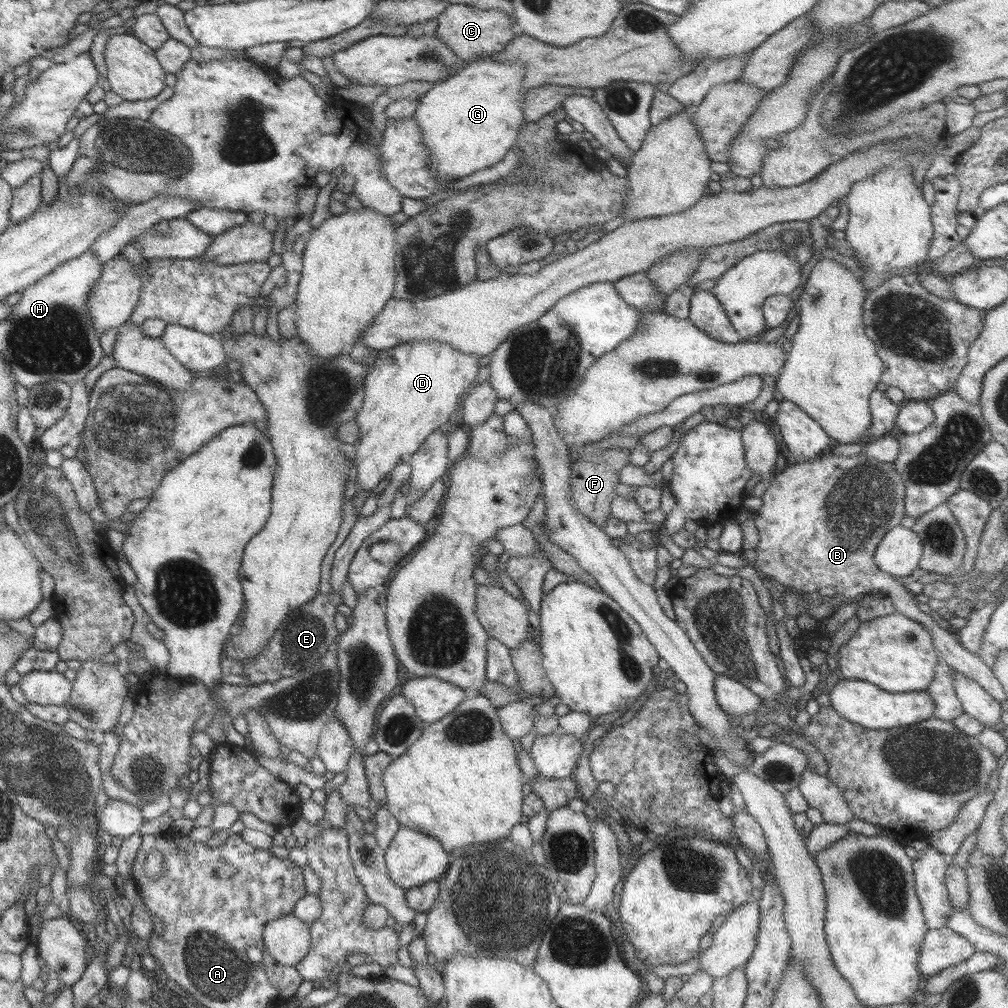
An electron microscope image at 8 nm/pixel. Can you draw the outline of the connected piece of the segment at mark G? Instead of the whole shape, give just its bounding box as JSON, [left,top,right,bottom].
[412,58,527,180]

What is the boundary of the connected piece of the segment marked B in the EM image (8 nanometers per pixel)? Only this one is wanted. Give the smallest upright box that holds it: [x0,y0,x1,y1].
[751,453,1006,702]

